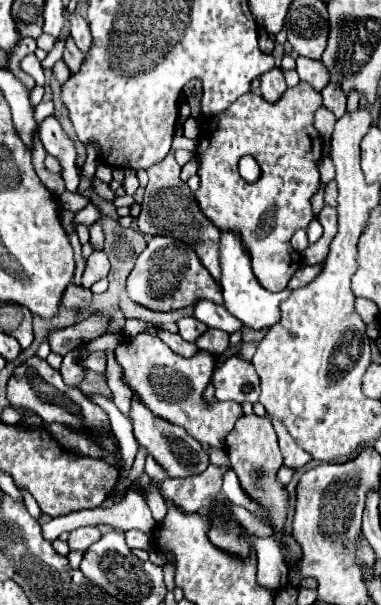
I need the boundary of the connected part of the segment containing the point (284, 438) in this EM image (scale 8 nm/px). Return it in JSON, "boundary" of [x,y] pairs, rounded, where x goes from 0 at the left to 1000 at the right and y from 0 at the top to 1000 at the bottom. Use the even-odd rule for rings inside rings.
{"boundary":[[[709,689],[709,696],[714,696],[714,702],[724,709],[724,719],[730,719],[730,736],[735,736],[735,745],[745,752],[745,769],[766,772],[766,775],[798,772],[819,755],[808,749],[798,749],[798,742],[787,742],[777,736],[777,729],[766,729],[766,722],[751,716],[756,709],[745,709],[745,699],[735,693]]]}

